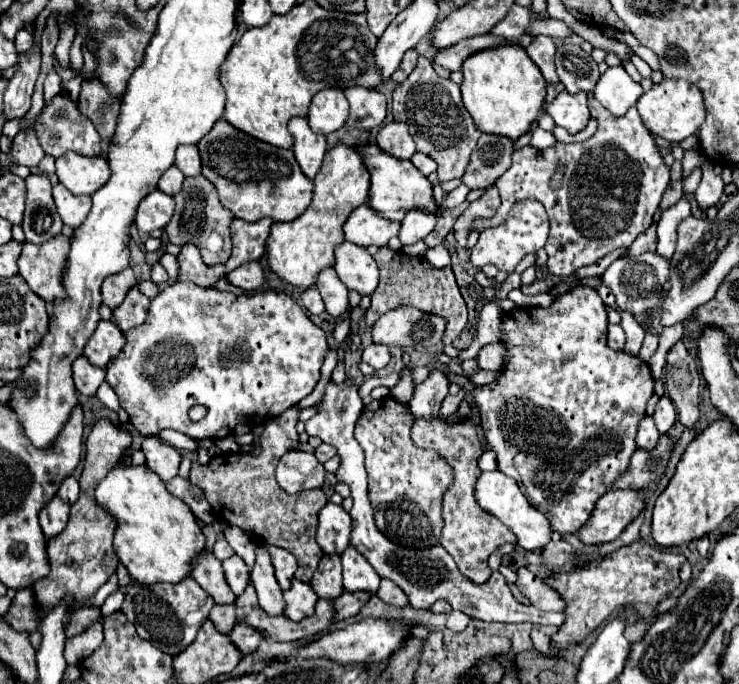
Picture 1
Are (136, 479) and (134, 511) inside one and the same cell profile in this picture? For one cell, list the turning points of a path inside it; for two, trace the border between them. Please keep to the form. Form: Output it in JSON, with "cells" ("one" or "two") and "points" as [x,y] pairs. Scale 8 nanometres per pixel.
{"cells":"one","points":[[136,495]]}

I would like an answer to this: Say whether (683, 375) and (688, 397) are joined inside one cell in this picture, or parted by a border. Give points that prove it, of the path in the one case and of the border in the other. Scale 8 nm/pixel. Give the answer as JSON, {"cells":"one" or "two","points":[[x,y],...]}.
{"cells":"one","points":[[683,386]]}

